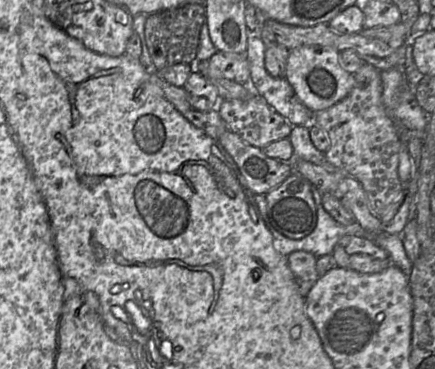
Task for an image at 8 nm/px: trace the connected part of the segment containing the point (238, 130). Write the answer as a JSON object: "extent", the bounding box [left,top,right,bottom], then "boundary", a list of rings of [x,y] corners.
{"extent":[217,88,293,148],"boundary":[[[255,88],[251,89],[253,95],[248,99],[219,102],[217,110],[226,129],[258,148],[288,138],[293,127]]]}

